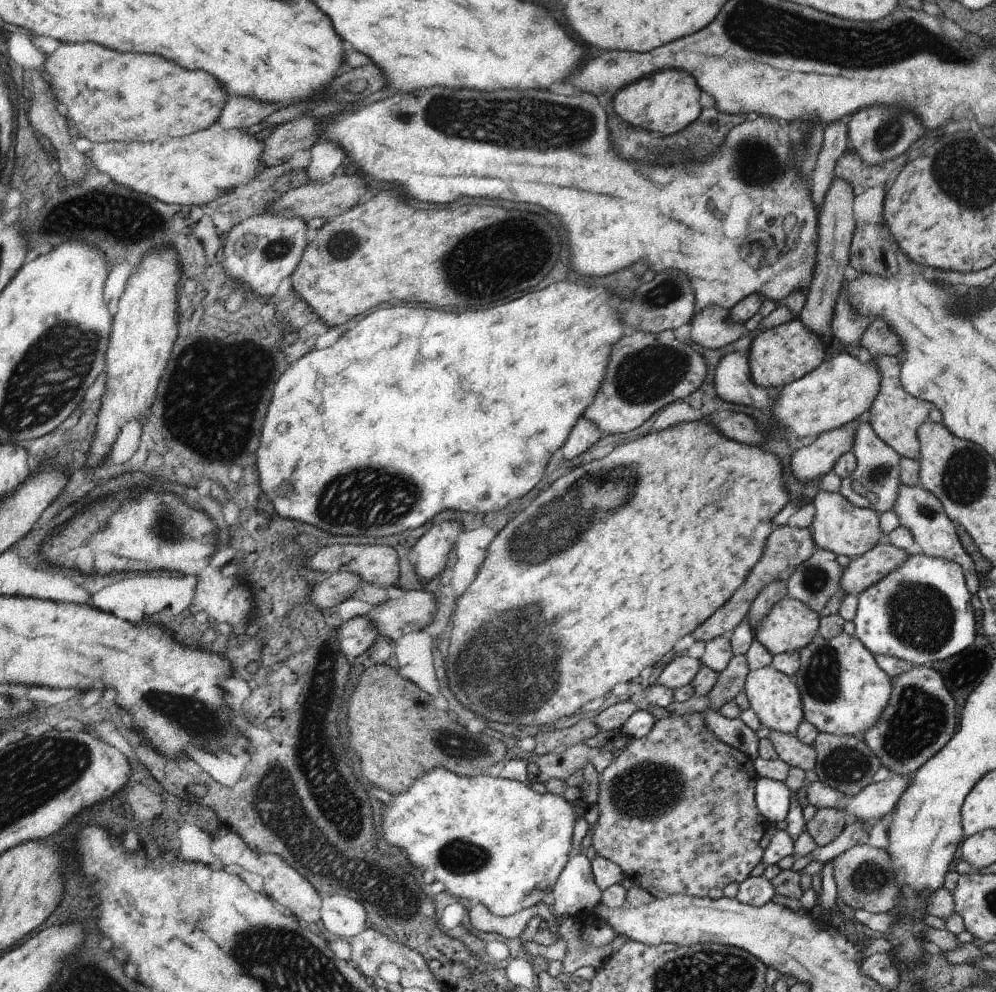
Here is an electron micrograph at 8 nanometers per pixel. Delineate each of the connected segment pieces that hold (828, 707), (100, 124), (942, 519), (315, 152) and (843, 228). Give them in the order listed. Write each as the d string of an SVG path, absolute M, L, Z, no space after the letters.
M840 633L834 638L825 639L822 638L819 634L816 635L810 645L804 647L802 650L799 650L800 656L800 671L793 678L795 683L799 686L800 694L803 699L803 714L804 720L812 723L820 733L832 733L833 735L852 735L852 736L862 736L863 733L866 733L881 720L882 713L884 708L890 702L890 697L892 694L893 686L891 677L878 665L876 659L874 659L874 654L872 654L855 636L849 635L847 633Z
M86 42L86 44L64 44L58 52L54 52L52 56L46 56L44 63L44 72L52 75L54 82L50 82L51 91L58 99L59 109L62 110L63 119L69 123L74 124L78 128L80 134L78 137L88 138L92 144L106 142L106 140L134 140L142 141L143 143L159 141L160 143L168 138L180 138L180 136L188 136L192 132L198 132L198 130L204 130L204 128L210 128L218 118L220 118L220 112L222 108L226 106L230 94L226 90L220 88L220 82L216 82L214 76L210 76L208 72L204 70L184 70L182 66L174 64L174 62L168 62L164 60L162 56L154 56L154 54L140 54L140 52L116 52L116 50L110 50L110 48L104 48L104 46L98 46L98 44L92 44L92 42Z
M901 482L899 491L899 497L892 511L898 513L902 526L912 530L915 538L915 549L931 557L942 557L958 563L963 568L968 590L975 594L980 584L974 562L971 556L963 549L957 534L956 524L948 518L940 500L930 491L926 491L922 486L918 486L918 484L914 487L909 487Z
M324 140L311 149L311 162L306 170L312 183L327 180L338 170L338 166L346 160L346 152L340 144Z
M837 179L833 180L828 194L825 196L825 203L821 209L820 216L820 240L818 240L818 260L816 270L812 276L812 290L808 290L808 300L802 310L800 320L807 324L809 329L821 336L822 340L829 340L831 332L828 330L834 304L840 294L840 286L844 282L844 272L848 266L850 256L850 238L854 234L857 224L853 213L853 198L851 187L846 182Z

